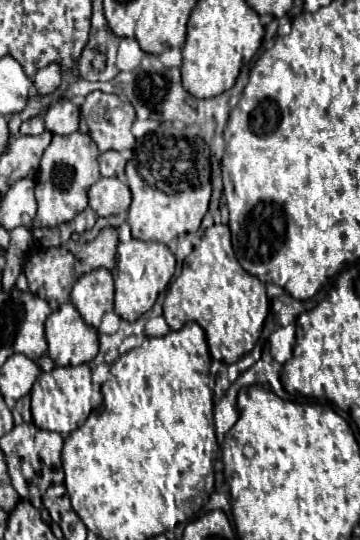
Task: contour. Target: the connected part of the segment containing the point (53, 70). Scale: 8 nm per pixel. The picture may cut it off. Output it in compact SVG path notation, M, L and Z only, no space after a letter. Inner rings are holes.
M48 65L44 69L40 69L36 75L34 75L34 89L58 89L60 87L60 81L62 81L62 75L60 75L60 69L58 65Z

